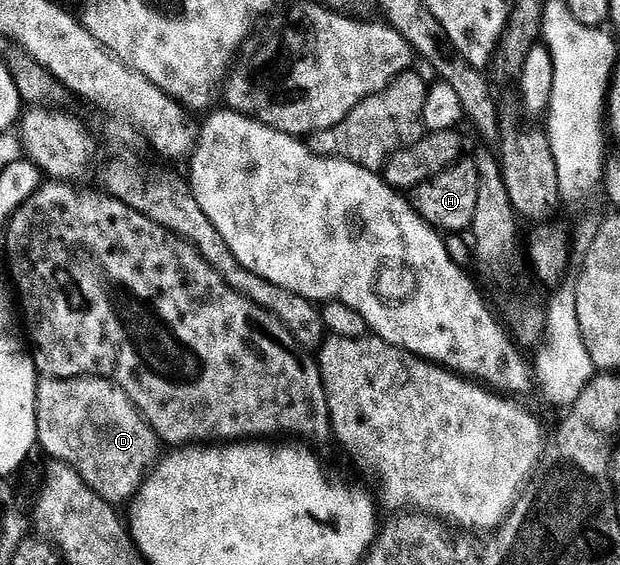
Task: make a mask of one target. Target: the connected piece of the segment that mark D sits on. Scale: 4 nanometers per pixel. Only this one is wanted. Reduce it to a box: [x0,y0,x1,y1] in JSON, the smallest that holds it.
[37,379,161,504]

